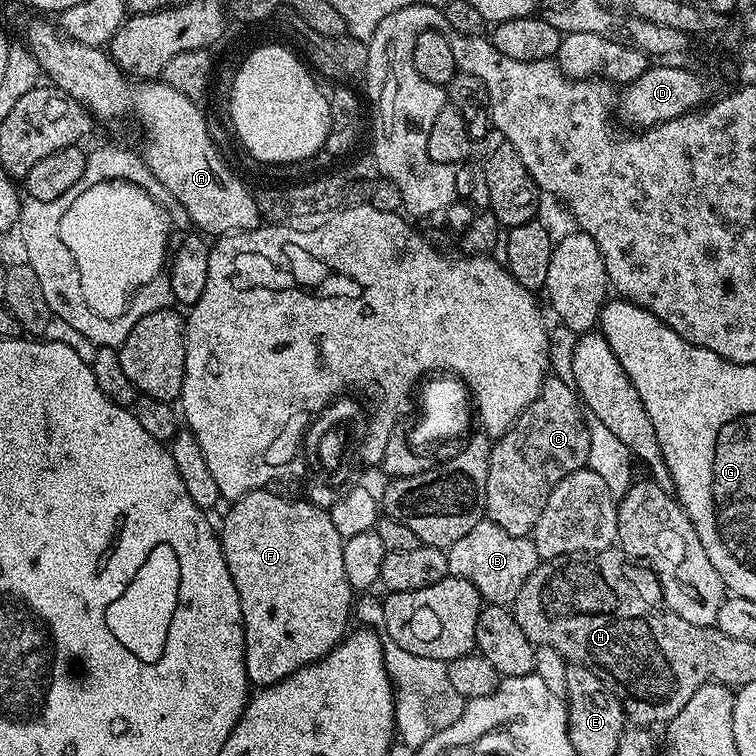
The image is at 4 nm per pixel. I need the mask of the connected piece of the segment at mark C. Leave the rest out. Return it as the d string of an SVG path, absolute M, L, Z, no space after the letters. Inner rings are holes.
M549 375L534 402L522 410L512 429L492 445L484 503L487 519L502 526L506 534L531 537L554 486L574 474L574 470L585 467L588 454L590 430L582 400L573 385Z

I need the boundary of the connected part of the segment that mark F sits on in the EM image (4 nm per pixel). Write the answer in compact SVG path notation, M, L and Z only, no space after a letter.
M261 490L248 492L241 500L235 501L233 510L219 525L218 535L220 537L220 549L230 570L230 578L234 578L234 586L238 590L238 598L242 602L242 618L244 619L244 653L246 654L246 674L249 685L267 686L282 682L290 674L294 674L299 668L321 660L330 649L336 647L344 639L349 631L348 615L351 617L354 612L354 589L350 582L346 582L346 569L342 567L342 550L345 539L340 536L338 529L331 521L331 514L328 510L309 503L307 499L287 500L278 498L278 494Z

